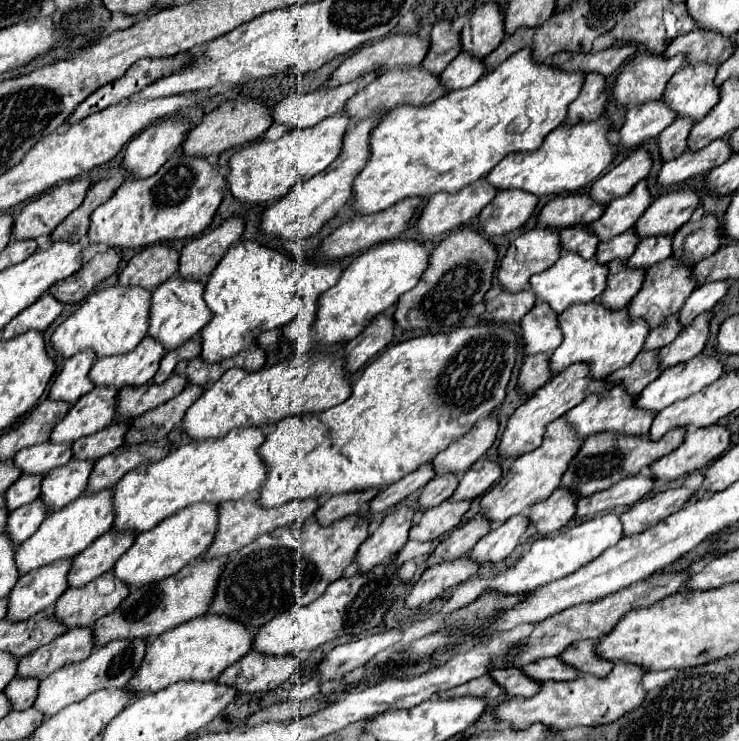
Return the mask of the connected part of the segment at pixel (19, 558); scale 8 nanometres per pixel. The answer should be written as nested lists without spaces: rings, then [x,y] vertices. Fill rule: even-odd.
[[[104,489],[98,493],[82,493],[78,499],[74,499],[72,503],[68,503],[66,507],[62,507],[60,511],[52,511],[44,523],[40,525],[40,529],[26,539],[18,551],[16,551],[16,565],[20,569],[20,573],[28,573],[36,567],[54,563],[58,559],[70,559],[76,557],[78,553],[82,553],[94,539],[98,539],[100,535],[104,535],[106,531],[112,529],[114,523],[114,509],[112,509],[112,495],[114,489]]]

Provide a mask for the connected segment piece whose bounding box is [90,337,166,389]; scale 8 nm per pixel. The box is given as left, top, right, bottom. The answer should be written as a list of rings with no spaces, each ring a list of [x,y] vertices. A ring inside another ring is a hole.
[[[146,337],[128,355],[98,359],[90,369],[90,379],[94,385],[114,385],[118,389],[126,385],[142,385],[156,375],[164,355],[164,345],[152,337]]]

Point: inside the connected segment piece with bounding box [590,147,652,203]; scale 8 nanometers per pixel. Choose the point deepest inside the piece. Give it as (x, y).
(619, 181)

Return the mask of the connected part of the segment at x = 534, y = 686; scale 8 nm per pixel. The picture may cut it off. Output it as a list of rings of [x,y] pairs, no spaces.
[[[504,667],[504,669],[496,669],[488,673],[502,689],[508,697],[532,697],[538,689],[540,683],[532,683],[532,679],[528,679],[518,667]]]

